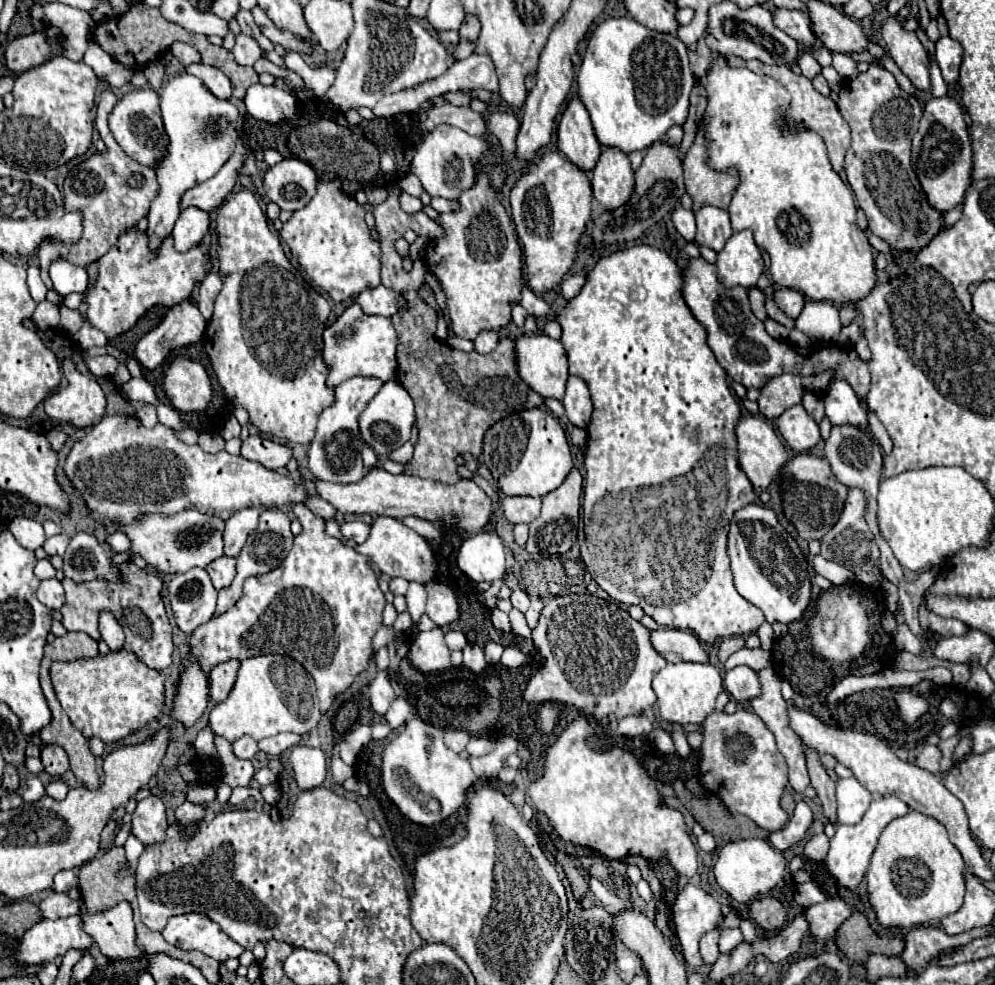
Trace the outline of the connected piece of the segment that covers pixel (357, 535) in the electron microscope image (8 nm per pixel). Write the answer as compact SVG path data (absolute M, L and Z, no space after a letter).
M352 521L352 523L344 523L342 527L340 527L340 531L342 531L342 535L346 537L346 539L352 539L352 541L356 541L356 543L362 543L362 533L368 533L370 529L368 529L368 525L366 523L360 523L360 521Z

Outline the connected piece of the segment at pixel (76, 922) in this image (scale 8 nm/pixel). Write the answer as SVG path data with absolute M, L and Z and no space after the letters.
M64 917L56 921L42 919L32 925L16 947L16 963L20 965L44 965L54 961L56 955L64 955L68 949L88 949L92 937L80 927L80 917Z

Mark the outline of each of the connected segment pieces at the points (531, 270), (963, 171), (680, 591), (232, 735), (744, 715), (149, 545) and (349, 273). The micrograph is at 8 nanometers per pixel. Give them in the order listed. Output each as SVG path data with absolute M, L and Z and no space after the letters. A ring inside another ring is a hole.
M546 153L538 163L532 163L528 169L522 171L522 177L512 187L510 203L512 203L512 221L516 225L518 243L522 245L526 283L534 293L554 291L560 285L562 277L574 265L580 251L580 239L586 231L586 223L590 221L590 213L592 213L590 181L586 173L576 165L572 165L566 157L558 153Z
M954 97L930 99L924 107L920 129L912 139L912 167L928 195L928 201L942 213L964 201L964 193L972 183L972 147L964 109Z
M634 245L624 251L610 253L602 257L594 269L586 275L586 283L582 291L570 299L558 313L556 321L562 327L562 345L568 353L570 361L570 375L576 375L586 381L594 413L592 423L588 427L588 443L586 443L586 483L584 483L584 501L582 501L582 521L584 521L584 533L586 533L586 567L592 575L592 579L616 601L626 605L640 605L646 615L650 615L660 627L672 627L672 629L690 629L694 635L706 643L714 645L722 637L744 637L754 633L762 623L764 615L758 607L742 599L734 587L728 551L726 551L726 535L728 535L728 523L734 517L734 513L750 503L754 503L754 487L748 481L746 473L740 469L738 463L738 441L736 441L736 425L740 421L740 405L736 397L730 391L728 375L718 365L714 353L706 345L706 331L704 327L694 319L688 305L682 297L682 275L678 265L668 257L666 251L660 251L650 245ZM624 419L648 419L648 421L636 421L638 425L628 427L628 421L624 425ZM636 433L650 433L650 437L644 437L642 443L636 439Z
M260 655L240 661L232 693L210 711L210 725L214 733L226 737L230 743L242 735L252 735L256 741L272 737L282 731L308 733L320 721L316 705L316 685L312 675L292 657Z
M736 711L732 715L712 713L704 723L704 743L700 759L700 781L714 791L732 813L748 816L756 825L769 832L780 829L788 815L780 809L780 795L786 787L788 767L778 751L772 731L752 711Z
M196 509L180 511L172 517L142 515L138 521L122 527L132 541L132 551L148 561L160 573L186 573L194 567L206 567L210 561L224 555L224 519L200 513Z
M338 179L316 183L316 197L304 209L294 211L292 219L282 225L280 237L292 251L292 257L312 279L324 289L334 303L358 297L364 289L380 285L380 243L372 239L364 221L364 209L352 195L342 191Z

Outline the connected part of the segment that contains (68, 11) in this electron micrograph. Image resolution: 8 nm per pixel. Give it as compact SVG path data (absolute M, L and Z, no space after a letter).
M54 2L50 5L32 5L32 17L58 25L62 29L64 55L72 61L82 61L82 55L92 41L94 21L82 9Z

